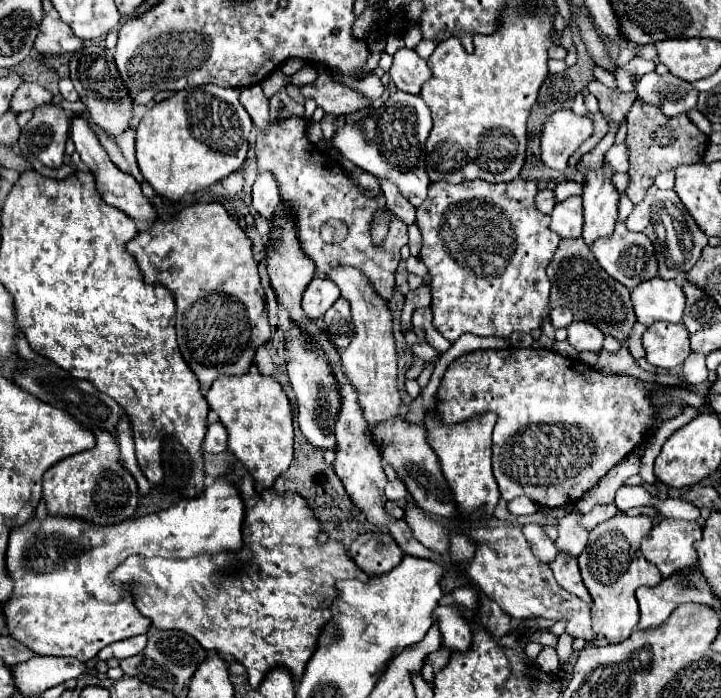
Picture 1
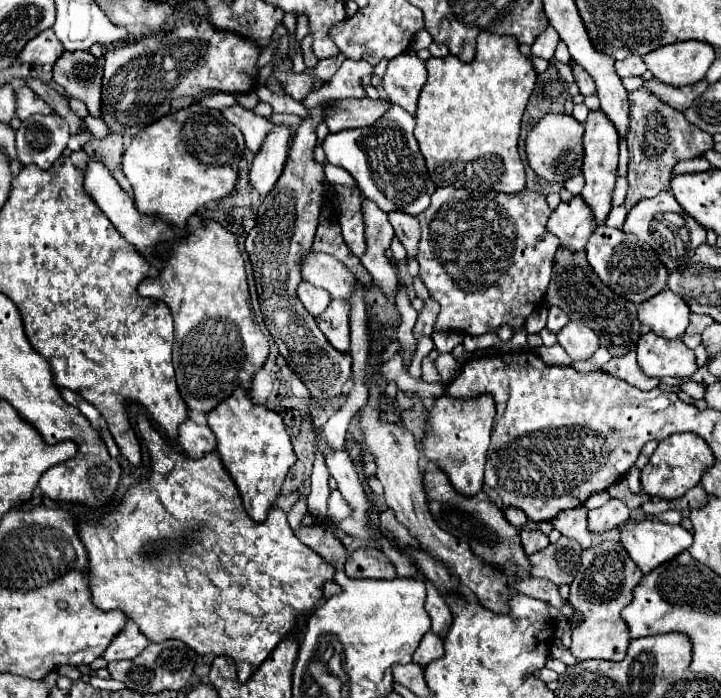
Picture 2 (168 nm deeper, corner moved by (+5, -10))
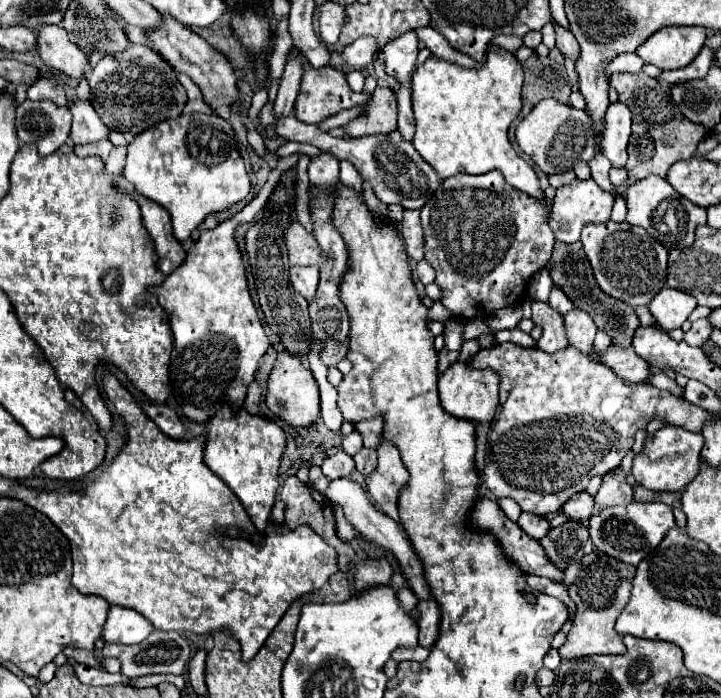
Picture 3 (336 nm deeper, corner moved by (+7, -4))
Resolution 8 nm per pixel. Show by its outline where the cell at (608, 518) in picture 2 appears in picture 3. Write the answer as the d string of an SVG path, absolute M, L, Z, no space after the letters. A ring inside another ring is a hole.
M615 469L613 473L603 475L603 483L595 495L595 507L597 509L607 509L615 505L629 505L633 503L633 489L625 481L625 473Z

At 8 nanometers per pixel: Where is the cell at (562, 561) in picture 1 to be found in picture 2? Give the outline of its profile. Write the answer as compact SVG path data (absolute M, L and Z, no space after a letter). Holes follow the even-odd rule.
M559 537L557 543L551 543L547 549L529 555L531 561L531 575L549 579L555 585L571 583L577 571L577 565L581 563L583 547L575 543L573 539Z

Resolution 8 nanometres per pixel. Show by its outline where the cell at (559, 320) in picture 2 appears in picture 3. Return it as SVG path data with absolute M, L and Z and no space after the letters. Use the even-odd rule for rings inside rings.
M553 287L551 295L549 295L549 307L555 309L559 315L565 315L573 309L573 303L565 297L565 293L561 293L557 287Z

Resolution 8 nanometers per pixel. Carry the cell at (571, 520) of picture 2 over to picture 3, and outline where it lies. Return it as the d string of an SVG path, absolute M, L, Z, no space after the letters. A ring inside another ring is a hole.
M583 491L583 493L573 495L573 497L565 503L561 513L567 515L567 519L571 519L571 521L581 523L581 521L585 521L585 519L591 519L593 511L595 511L595 507L593 507L593 497L591 497L587 491Z

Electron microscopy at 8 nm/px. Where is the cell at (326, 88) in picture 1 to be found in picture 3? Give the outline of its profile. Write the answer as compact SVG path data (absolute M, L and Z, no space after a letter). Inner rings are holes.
M377 87L365 109L343 129L351 137L363 137L373 133L391 133L397 127L395 95L389 87Z

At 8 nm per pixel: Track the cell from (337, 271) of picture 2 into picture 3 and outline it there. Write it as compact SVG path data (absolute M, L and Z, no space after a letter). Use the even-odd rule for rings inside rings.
M293 221L293 225L285 231L285 243L287 243L291 265L321 267L327 261L327 257L323 255L321 247L315 241L315 237L311 233L307 233L307 229L299 221Z

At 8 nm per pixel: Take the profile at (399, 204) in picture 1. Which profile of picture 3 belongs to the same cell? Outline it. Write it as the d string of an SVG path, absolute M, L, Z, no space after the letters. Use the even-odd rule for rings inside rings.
M405 211L399 223L399 233L405 243L405 251L411 259L423 259L423 229L419 223L419 211Z

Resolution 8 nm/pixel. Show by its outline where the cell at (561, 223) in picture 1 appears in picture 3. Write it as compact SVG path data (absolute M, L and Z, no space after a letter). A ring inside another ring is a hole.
M587 179L587 181L571 181L569 185L565 187L559 187L557 189L557 195L553 199L553 205L551 205L551 217L549 217L549 225L553 227L555 231L555 239L557 241L563 241L563 243L575 243L579 241L581 237L581 229L589 223L597 225L597 223L605 223L609 221L609 215L611 215L611 207L613 207L613 195L603 191L593 179Z

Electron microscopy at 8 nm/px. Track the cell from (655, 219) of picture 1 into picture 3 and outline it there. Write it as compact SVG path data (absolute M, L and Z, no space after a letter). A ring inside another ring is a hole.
M647 177L637 181L627 189L627 223L643 227L653 239L657 239L665 249L685 249L693 245L695 227L705 225L705 209L693 205L689 199L679 195L667 179Z

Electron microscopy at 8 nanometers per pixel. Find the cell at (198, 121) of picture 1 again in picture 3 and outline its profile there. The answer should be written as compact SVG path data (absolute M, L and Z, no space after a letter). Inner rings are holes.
M181 113L177 119L145 129L127 145L123 175L139 195L169 211L177 241L187 239L209 213L223 211L245 199L251 187L245 163L237 151L235 131L217 113ZM211 143L219 145L219 153L211 151Z

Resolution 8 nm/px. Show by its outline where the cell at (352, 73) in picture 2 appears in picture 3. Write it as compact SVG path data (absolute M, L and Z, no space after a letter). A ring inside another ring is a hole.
M359 37L359 41L353 41L349 47L343 49L341 59L347 69L363 69L367 63L373 61L375 53L375 41L371 37Z

